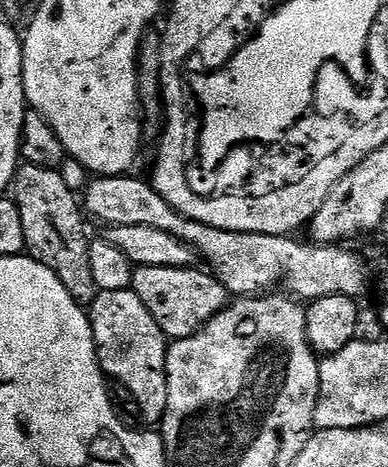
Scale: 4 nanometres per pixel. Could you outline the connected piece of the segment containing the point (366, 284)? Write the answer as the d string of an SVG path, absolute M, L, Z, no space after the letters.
M135 174L92 179L85 189L85 212L90 219L92 216L100 220L103 226L154 226L156 230L165 230L165 234L173 234L173 238L181 238L235 298L258 298L278 289L275 288L278 284L284 284L292 297L303 302L330 296L363 298L371 288L370 266L357 253L350 252L347 249L350 247L314 242L298 244L290 235L245 234L205 226L205 222L190 220L173 210L150 182L138 180Z

